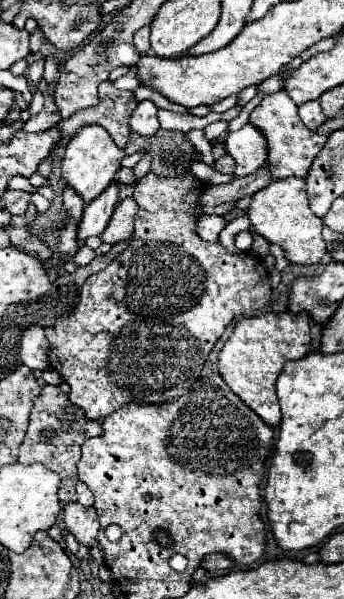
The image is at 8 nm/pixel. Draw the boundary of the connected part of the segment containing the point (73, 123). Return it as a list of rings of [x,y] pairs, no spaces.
[[[105,81],[103,85],[99,85],[98,93],[101,103],[99,103],[97,107],[77,111],[75,115],[71,115],[71,117],[67,117],[67,119],[63,119],[63,121],[59,121],[59,123],[55,125],[55,129],[57,129],[57,131],[59,131],[59,135],[61,135],[61,139],[59,139],[59,141],[55,143],[55,147],[51,149],[49,157],[47,157],[47,159],[43,159],[43,161],[39,163],[37,173],[39,173],[41,177],[49,177],[49,175],[51,175],[51,169],[53,169],[55,157],[59,157],[59,149],[61,149],[61,147],[65,147],[65,145],[67,145],[67,141],[69,141],[69,139],[71,139],[71,137],[73,137],[81,127],[85,127],[85,125],[101,125],[101,127],[105,127],[105,129],[109,131],[111,139],[115,141],[115,145],[117,145],[117,147],[121,147],[121,149],[125,147],[125,143],[127,143],[127,139],[129,139],[127,119],[129,119],[131,111],[137,107],[137,103],[139,103],[139,101],[135,99],[133,91],[119,91],[119,89],[115,89],[115,87],[113,87],[113,83],[111,83],[111,81]]]

